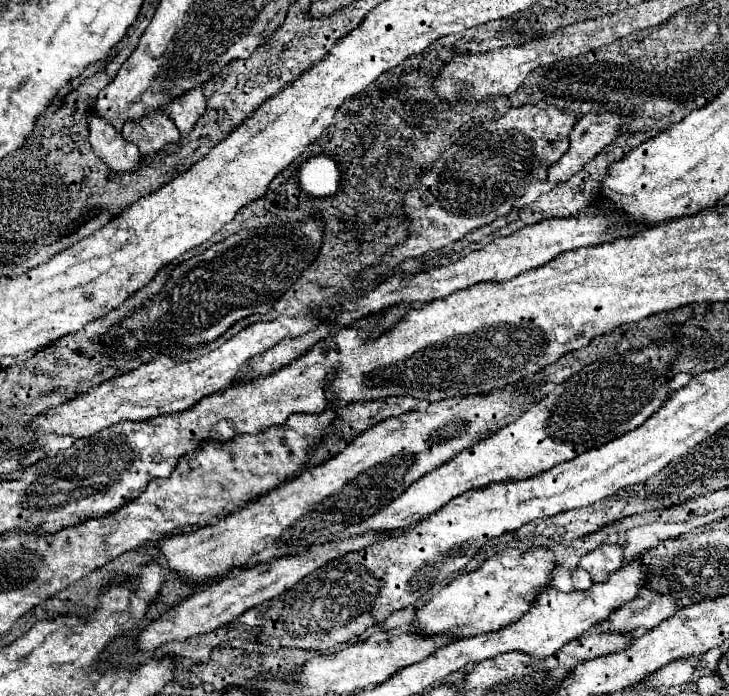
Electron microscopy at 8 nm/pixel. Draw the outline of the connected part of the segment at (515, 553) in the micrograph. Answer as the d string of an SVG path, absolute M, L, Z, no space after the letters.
M505 548L487 558L479 570L455 576L439 594L421 606L413 620L411 632L435 636L451 634L453 640L461 640L461 636L477 636L481 632L503 628L505 624L521 618L521 614L535 600L535 594L545 590L553 568L555 562L551 550Z

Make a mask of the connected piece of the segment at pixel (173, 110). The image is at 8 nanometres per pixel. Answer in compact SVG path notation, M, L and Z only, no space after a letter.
M201 88L189 90L189 92L181 94L177 100L171 100L169 104L165 104L163 110L175 122L175 126L179 128L179 132L181 134L187 134L187 132L193 130L197 118L205 112L203 90Z

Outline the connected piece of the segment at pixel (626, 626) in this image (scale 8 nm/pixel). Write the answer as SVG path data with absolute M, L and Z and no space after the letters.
M641 592L637 600L625 604L625 608L617 608L605 624L597 624L591 632L617 632L617 634L635 634L645 632L673 616L677 604L671 596L655 594L655 592Z

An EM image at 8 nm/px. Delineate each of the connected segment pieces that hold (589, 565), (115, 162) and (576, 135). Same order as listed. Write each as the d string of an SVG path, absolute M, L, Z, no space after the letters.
M601 544L597 550L585 554L579 560L579 568L589 572L593 582L601 582L605 580L605 576L609 576L609 572L621 568L621 558L623 548L619 548L617 544Z
M89 110L89 142L95 154L105 160L113 170L137 170L139 168L139 148L127 144L127 140L117 132L107 120Z
M605 112L601 116L583 116L569 134L569 150L549 166L547 180L551 184L559 184L561 180L569 180L569 176L577 174L589 160L593 160L607 144L611 144L619 130L627 124L629 118L621 114Z

